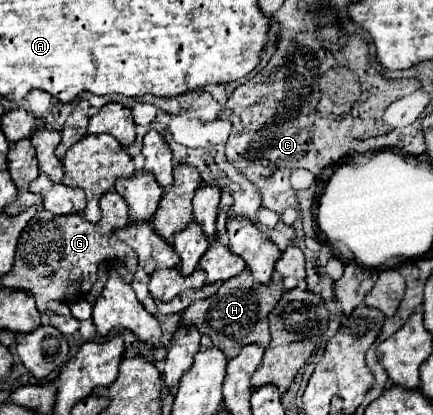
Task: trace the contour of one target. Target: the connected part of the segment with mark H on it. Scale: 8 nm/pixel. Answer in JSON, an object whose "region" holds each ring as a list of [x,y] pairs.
{"region":[[[245,269],[245,271],[241,271],[241,275],[235,275],[233,279],[225,281],[215,295],[203,299],[203,301],[191,303],[181,313],[181,323],[179,325],[183,325],[183,327],[195,325],[201,333],[207,333],[211,337],[211,341],[221,351],[225,351],[227,359],[231,359],[245,345],[253,345],[253,343],[259,345],[259,347],[269,345],[271,335],[269,335],[267,315],[275,309],[281,295],[283,295],[283,281],[277,273],[273,275],[273,279],[267,285],[261,285],[261,283],[253,281],[249,269]]]}

